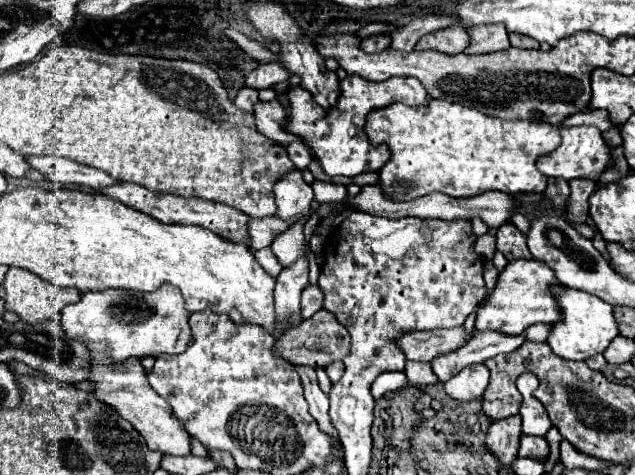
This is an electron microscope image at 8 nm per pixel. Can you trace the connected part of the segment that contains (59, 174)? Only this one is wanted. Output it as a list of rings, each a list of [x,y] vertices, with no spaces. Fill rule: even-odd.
[[[28,156],[26,160],[34,170],[44,172],[46,178],[58,186],[76,184],[76,186],[102,190],[102,186],[112,186],[112,182],[118,182],[102,170],[72,162],[72,160],[60,158],[60,156]]]

